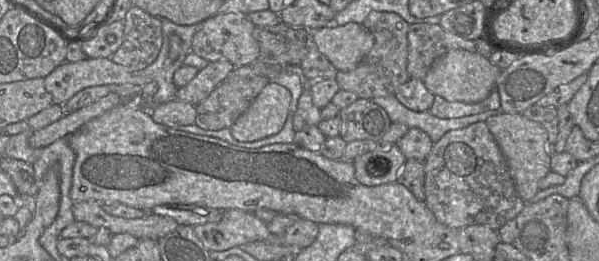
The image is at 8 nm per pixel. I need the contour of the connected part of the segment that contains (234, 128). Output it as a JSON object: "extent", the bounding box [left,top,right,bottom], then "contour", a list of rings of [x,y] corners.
{"extent":[230,82,291,142],"contour":[[[269,82],[230,127],[232,137],[241,142],[252,142],[279,133],[286,121],[291,99],[288,89]]]}

